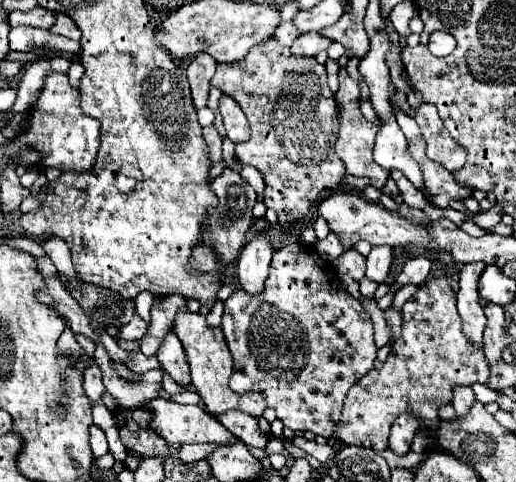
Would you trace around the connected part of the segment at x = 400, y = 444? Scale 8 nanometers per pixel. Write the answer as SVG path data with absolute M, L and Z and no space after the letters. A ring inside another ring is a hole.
M413 413L399 415L395 425L391 427L391 437L389 437L391 451L397 455L407 453L411 447L411 441L419 431L421 431L421 419L417 415Z

